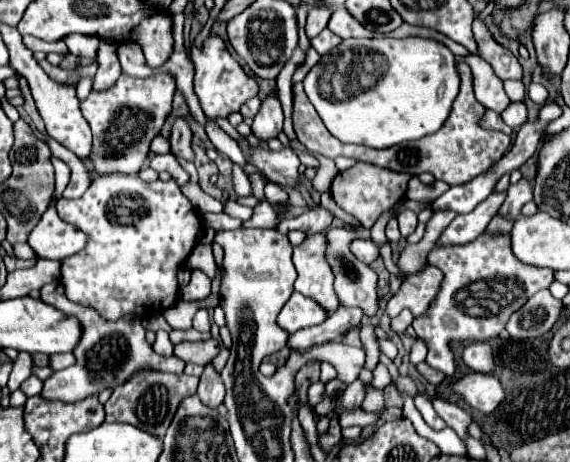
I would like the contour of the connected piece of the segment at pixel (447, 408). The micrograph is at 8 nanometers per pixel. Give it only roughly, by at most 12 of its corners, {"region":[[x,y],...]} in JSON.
{"region":[[433,398],[435,412],[445,424],[457,432],[465,442],[469,424],[469,412],[455,404]]}

